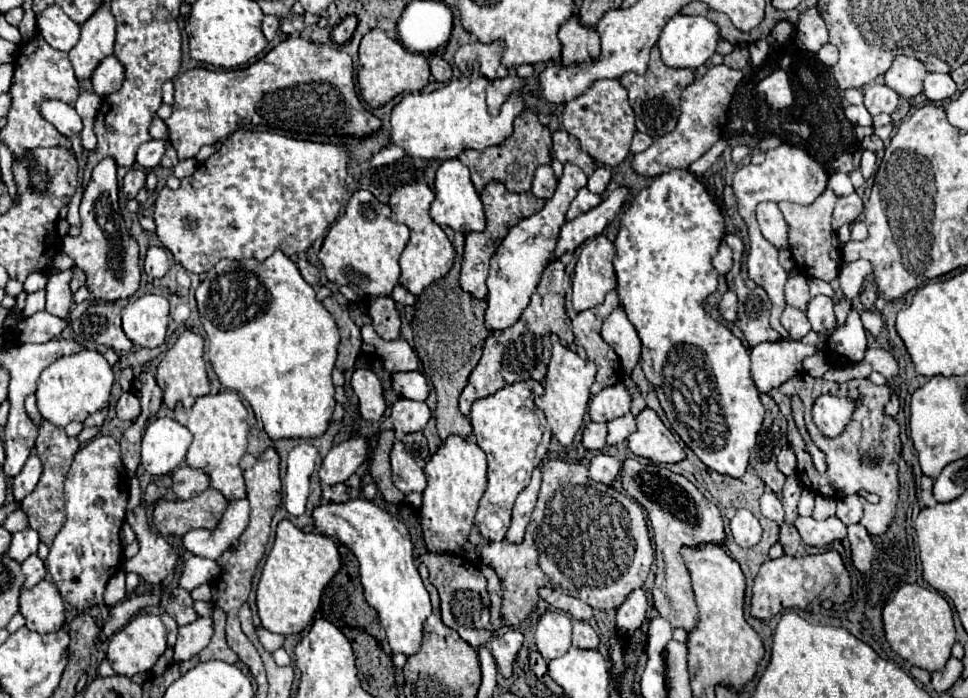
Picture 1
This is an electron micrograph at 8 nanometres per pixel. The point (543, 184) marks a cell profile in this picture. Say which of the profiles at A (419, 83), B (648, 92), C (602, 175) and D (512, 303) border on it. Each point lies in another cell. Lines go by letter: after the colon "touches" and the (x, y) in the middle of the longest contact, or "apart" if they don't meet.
A: apart
B: apart
C: apart
D: touches (554, 191)

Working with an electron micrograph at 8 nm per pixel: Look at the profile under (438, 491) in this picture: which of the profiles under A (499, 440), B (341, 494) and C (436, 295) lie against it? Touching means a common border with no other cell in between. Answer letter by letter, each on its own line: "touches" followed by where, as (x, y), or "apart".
A: touches (486, 475)
B: apart
C: touches (457, 434)

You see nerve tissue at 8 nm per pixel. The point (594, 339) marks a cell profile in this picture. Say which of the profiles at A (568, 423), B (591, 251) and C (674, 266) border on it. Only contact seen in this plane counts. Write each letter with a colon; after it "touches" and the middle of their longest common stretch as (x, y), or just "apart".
A: touches (595, 366)
B: touches (597, 305)
C: touches (618, 296)

